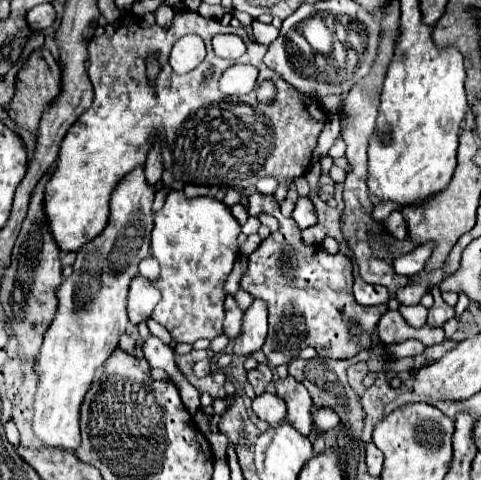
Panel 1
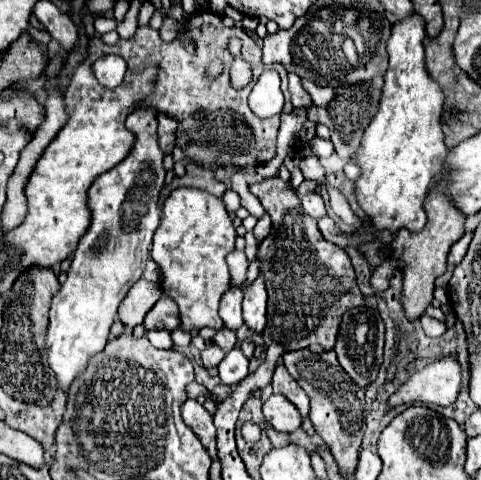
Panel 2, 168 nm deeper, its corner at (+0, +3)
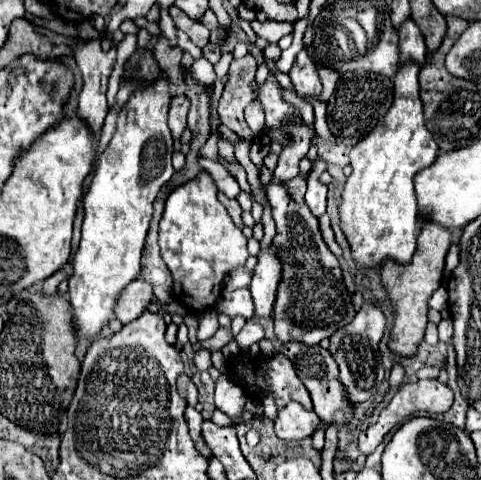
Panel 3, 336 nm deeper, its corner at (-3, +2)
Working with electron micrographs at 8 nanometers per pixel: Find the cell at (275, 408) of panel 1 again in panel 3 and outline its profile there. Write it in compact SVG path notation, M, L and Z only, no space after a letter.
M288 403L286 407L278 409L274 419L274 431L280 439L298 441L312 435L314 429L320 427L320 419L314 411L308 411L296 403Z

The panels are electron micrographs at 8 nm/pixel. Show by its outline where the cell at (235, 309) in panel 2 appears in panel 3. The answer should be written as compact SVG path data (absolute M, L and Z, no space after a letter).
M248 289L224 291L216 307L218 307L220 313L224 313L228 317L242 315L244 319L250 319L254 315L254 303L252 303L252 297L250 297Z

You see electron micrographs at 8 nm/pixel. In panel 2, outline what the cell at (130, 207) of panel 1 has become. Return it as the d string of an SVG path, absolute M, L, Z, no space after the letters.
M137 108L127 116L125 126L135 136L133 148L125 160L93 180L87 192L91 224L85 236L81 236L67 270L67 280L51 304L47 358L63 388L69 388L69 384L85 370L89 358L105 348L119 304L127 296L129 288L143 276L151 238L161 218L157 198L165 182L165 154L159 148L157 110Z

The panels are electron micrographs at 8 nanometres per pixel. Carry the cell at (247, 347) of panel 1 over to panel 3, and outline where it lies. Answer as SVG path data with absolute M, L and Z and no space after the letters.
M272 249L260 251L258 263L252 271L252 283L250 283L250 293L254 299L254 315L256 317L270 317L272 315L272 305L276 299L276 289L280 283L280 271L282 265Z

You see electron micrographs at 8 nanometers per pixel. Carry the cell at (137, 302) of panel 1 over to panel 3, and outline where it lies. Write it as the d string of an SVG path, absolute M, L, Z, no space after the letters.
M142 279L132 281L122 291L122 295L116 303L118 321L122 321L126 325L126 323L138 319L146 311L146 307L152 303L152 297L154 297L154 291L148 281L142 281Z

